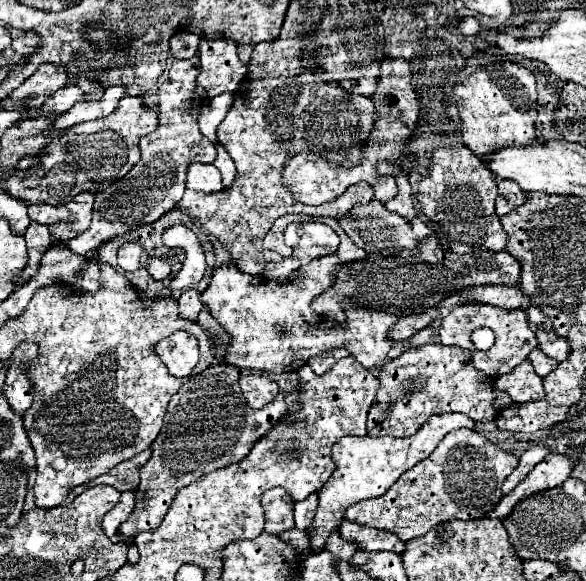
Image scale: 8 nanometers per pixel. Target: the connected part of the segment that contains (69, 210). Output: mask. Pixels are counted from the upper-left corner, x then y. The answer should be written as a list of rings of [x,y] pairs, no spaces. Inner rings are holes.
[[[82,193],[80,199],[72,201],[72,205],[64,205],[64,209],[56,209],[44,203],[34,203],[28,207],[28,217],[36,223],[50,227],[54,245],[68,245],[72,237],[88,229],[92,219],[92,209],[94,209],[94,195]]]

